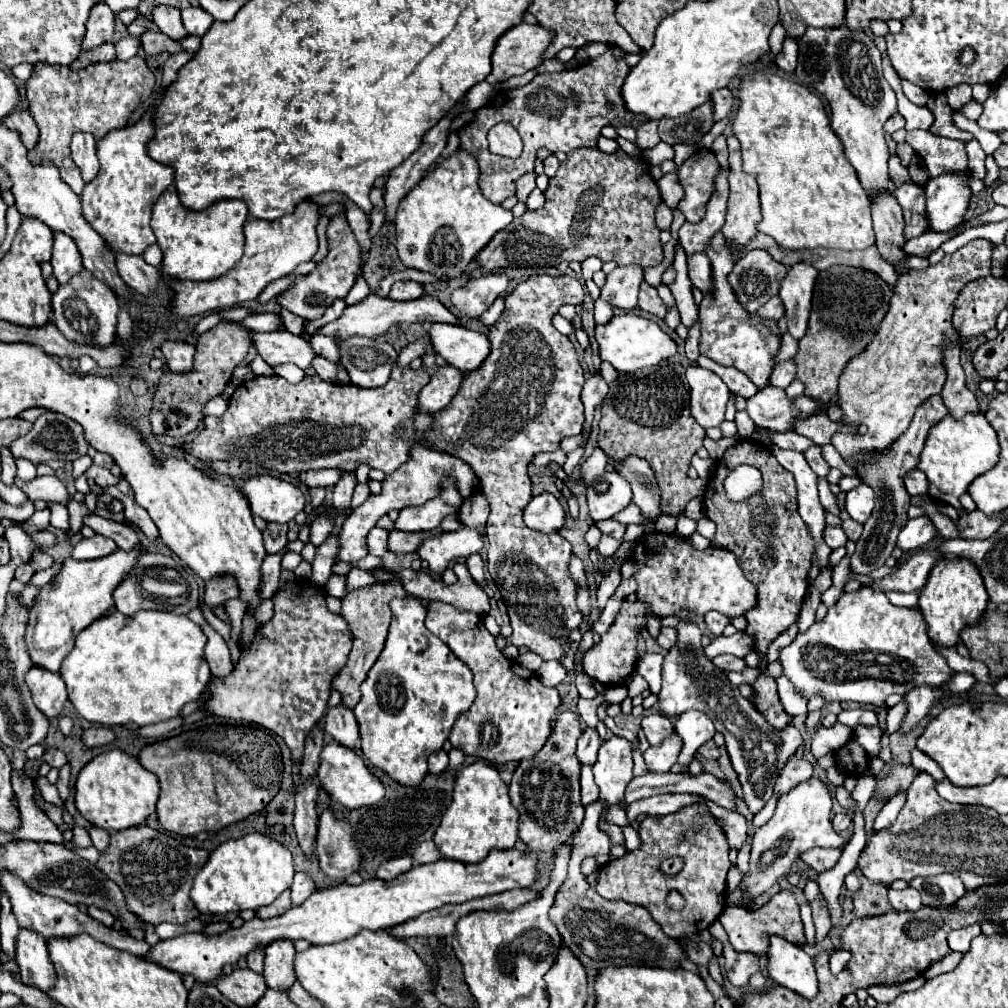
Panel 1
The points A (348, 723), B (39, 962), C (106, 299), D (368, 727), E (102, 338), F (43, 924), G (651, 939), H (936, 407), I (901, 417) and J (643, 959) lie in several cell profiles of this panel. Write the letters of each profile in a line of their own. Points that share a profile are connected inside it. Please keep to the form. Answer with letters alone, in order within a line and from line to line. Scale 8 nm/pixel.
A
B
C E
D
F
G J
H
I

